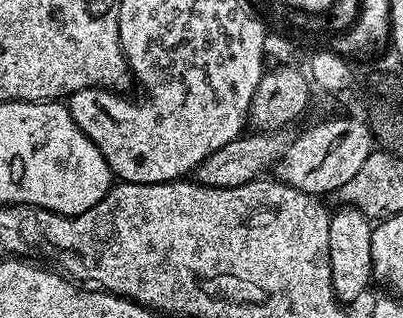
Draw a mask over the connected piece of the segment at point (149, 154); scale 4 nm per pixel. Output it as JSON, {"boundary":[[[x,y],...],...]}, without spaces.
{"boundary":[[[95,85],[71,93],[69,107],[77,126],[81,126],[83,133],[95,143],[101,154],[105,154],[112,173],[120,181],[128,184],[166,184],[168,180],[177,180],[188,175],[187,160],[183,160],[183,156],[163,156],[163,148],[155,144],[155,132],[147,132],[147,112],[143,112],[143,108],[131,108],[131,98],[126,95]]]}

